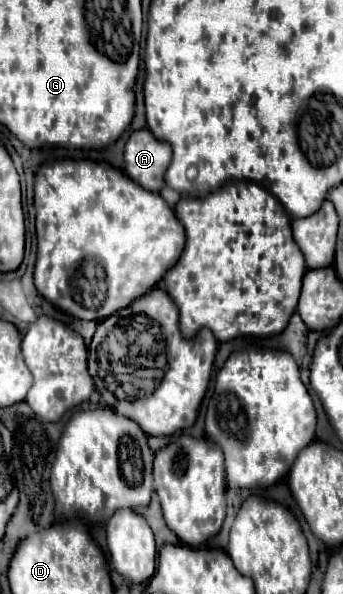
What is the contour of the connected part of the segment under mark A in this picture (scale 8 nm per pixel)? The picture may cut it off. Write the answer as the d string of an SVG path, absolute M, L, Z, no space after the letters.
M136 130L124 148L124 172L146 190L160 192L164 186L164 170L172 158L172 148L152 136L150 130Z

